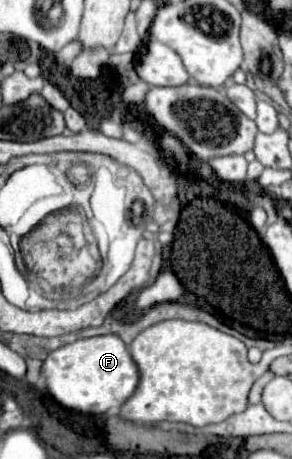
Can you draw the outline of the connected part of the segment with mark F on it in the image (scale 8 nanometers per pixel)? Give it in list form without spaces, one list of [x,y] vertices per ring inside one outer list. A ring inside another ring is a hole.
[[[115,334],[75,340],[53,350],[43,362],[43,376],[49,394],[61,406],[83,414],[105,414],[111,408],[121,408],[139,384],[139,368],[125,342]]]

